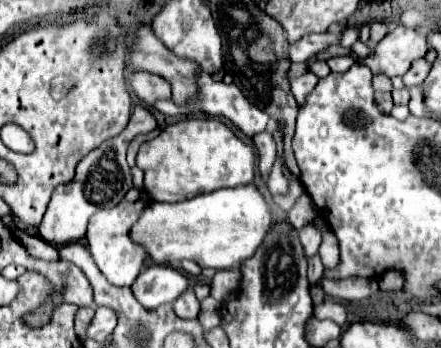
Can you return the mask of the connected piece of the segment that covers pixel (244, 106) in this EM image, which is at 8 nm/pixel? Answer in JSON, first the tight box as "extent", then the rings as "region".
{"extent":[155,70,271,138],"region":[[[199,70],[199,92],[201,92],[199,100],[195,100],[189,108],[179,108],[179,106],[173,104],[173,100],[159,100],[159,102],[155,104],[155,108],[157,108],[159,112],[163,112],[163,114],[171,114],[171,116],[175,116],[175,114],[185,114],[185,112],[189,112],[189,110],[201,110],[201,112],[211,114],[211,116],[217,116],[217,114],[219,114],[219,116],[231,120],[231,122],[233,122],[233,124],[235,124],[247,138],[253,138],[255,134],[267,130],[271,118],[269,118],[263,110],[259,110],[255,104],[251,104],[251,102],[247,100],[247,96],[245,96],[235,84],[215,82],[215,80],[211,78],[211,74]]]}

